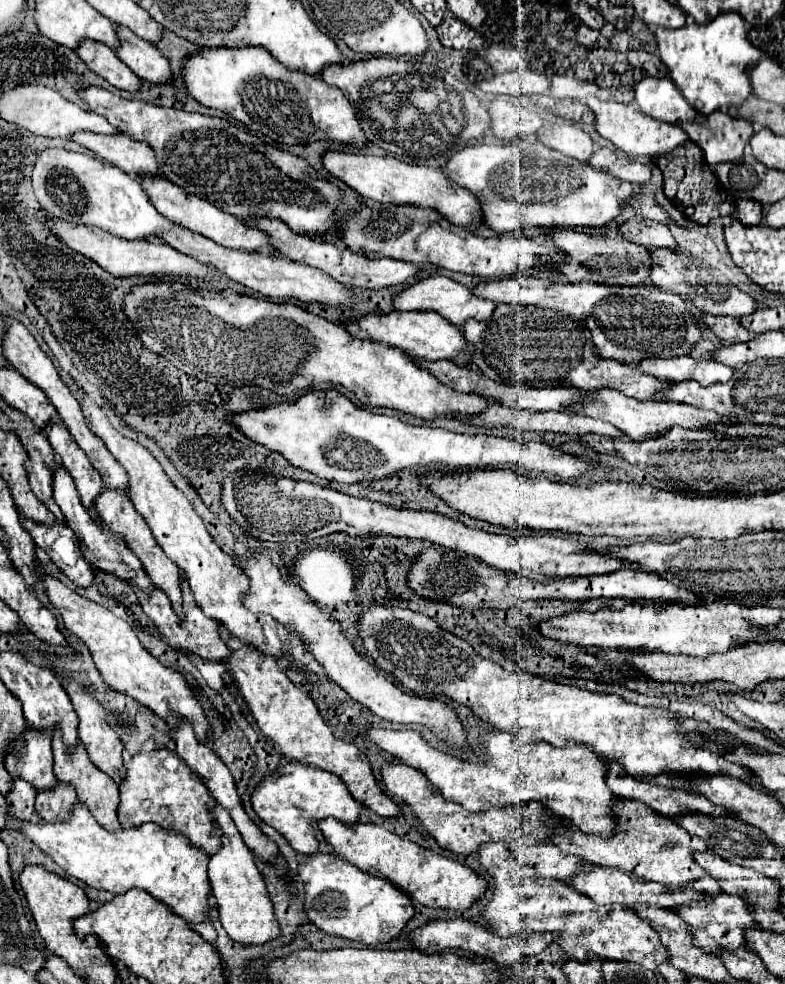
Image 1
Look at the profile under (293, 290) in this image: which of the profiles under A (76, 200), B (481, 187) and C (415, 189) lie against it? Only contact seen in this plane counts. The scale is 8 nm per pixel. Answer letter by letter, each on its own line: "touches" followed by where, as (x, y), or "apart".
A: touches (162, 230)
B: apart
C: apart

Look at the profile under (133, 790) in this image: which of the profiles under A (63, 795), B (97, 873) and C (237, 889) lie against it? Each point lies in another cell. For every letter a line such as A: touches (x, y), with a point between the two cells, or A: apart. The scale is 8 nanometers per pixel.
A: apart
B: touches (171, 830)
C: touches (219, 827)

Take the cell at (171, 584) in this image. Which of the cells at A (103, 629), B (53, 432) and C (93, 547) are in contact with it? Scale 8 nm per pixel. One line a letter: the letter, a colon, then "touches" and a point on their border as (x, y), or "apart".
A: apart
B: touches (95, 505)
C: touches (130, 550)

